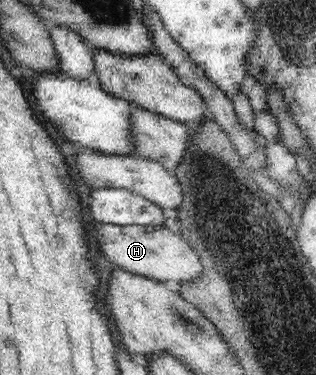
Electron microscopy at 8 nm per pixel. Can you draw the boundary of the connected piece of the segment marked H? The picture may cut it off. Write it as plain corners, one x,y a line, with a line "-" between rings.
96,220
93,223
101,250
115,267
161,283
171,281
180,284
202,278
203,265
199,261
199,253
181,235
175,235
165,227
117,226

